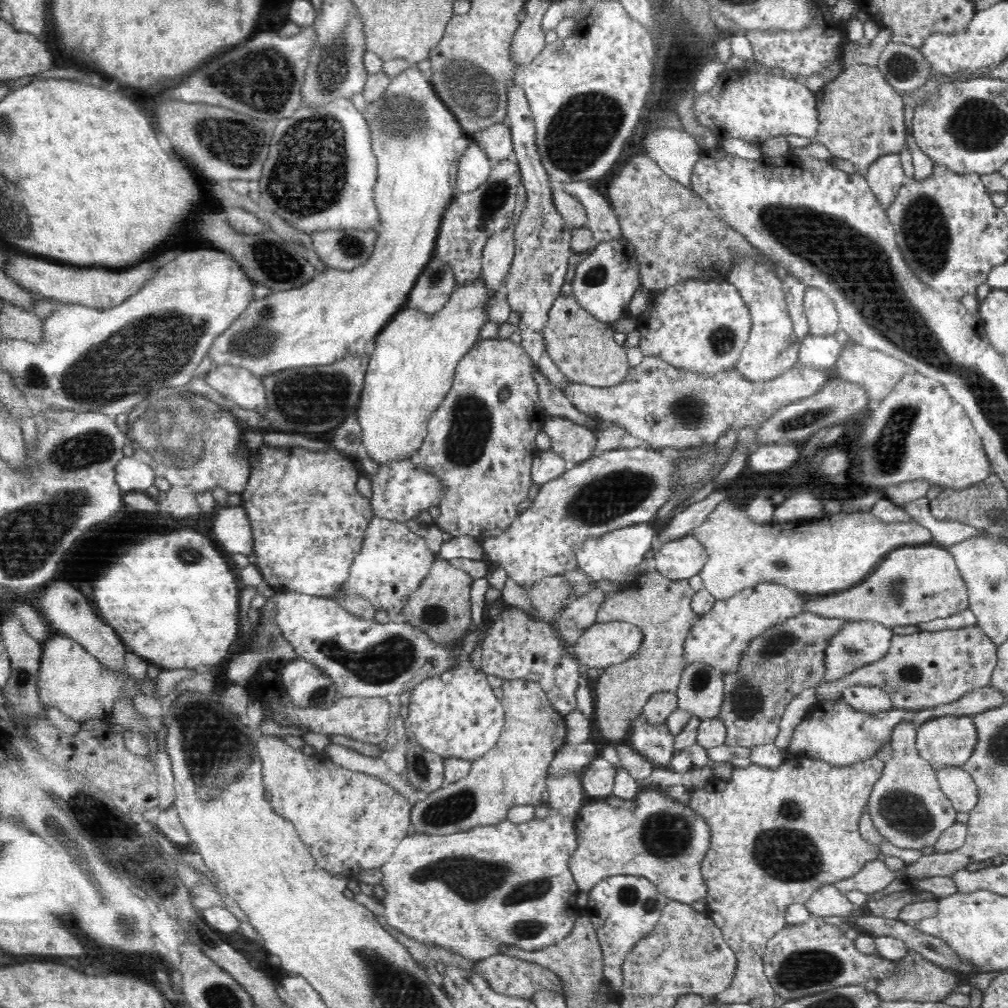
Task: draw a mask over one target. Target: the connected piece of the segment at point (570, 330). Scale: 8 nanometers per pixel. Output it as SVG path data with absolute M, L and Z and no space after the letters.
M560 295L550 309L549 321L542 335L545 338L546 353L572 384L576 382L606 388L621 383L631 367L626 348L614 341L614 332L610 323L598 320L582 308L574 295Z

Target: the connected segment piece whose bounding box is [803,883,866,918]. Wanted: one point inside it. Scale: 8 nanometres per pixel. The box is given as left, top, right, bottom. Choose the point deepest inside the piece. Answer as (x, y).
(827, 901)

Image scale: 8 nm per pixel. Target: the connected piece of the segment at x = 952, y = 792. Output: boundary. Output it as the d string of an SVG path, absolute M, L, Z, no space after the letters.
M962 767L938 769L936 777L956 812L969 813L977 805L979 792L976 783Z

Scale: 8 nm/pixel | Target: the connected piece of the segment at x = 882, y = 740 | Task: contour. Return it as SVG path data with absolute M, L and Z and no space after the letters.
M990 686L973 690L951 704L919 710L893 708L879 713L869 713L855 710L842 696L830 701L818 700L794 729L786 751L798 752L812 761L820 760L832 766L856 765L857 762L876 756L885 745L890 744L893 731L900 724L914 724L917 728L940 717L972 717L999 708L1005 703L1004 698L998 692L993 692Z

